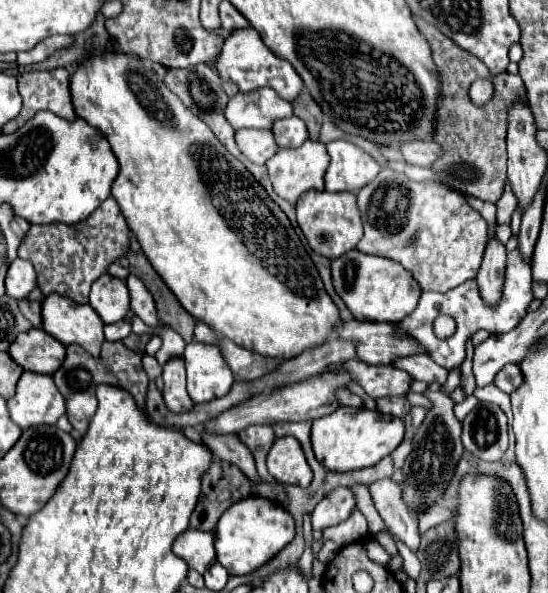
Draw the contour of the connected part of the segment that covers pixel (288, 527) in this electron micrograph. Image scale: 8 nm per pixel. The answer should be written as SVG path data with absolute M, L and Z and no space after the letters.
M248 496L230 506L216 524L216 558L230 576L244 576L270 562L294 538L294 518L274 500Z

